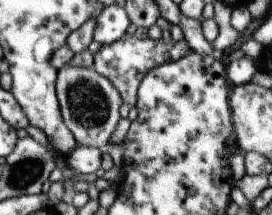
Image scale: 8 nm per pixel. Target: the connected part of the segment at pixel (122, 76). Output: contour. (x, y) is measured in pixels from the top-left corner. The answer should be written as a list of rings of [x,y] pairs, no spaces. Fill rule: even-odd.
[[[122,35],[117,41],[107,45],[101,45],[97,52],[92,55],[93,65],[91,66],[100,76],[103,76],[118,91],[121,102],[129,107],[134,106],[137,99],[137,88],[143,76],[154,67],[178,60],[190,52],[186,41],[163,42],[162,39],[154,40],[147,37],[139,40],[134,35]]]

